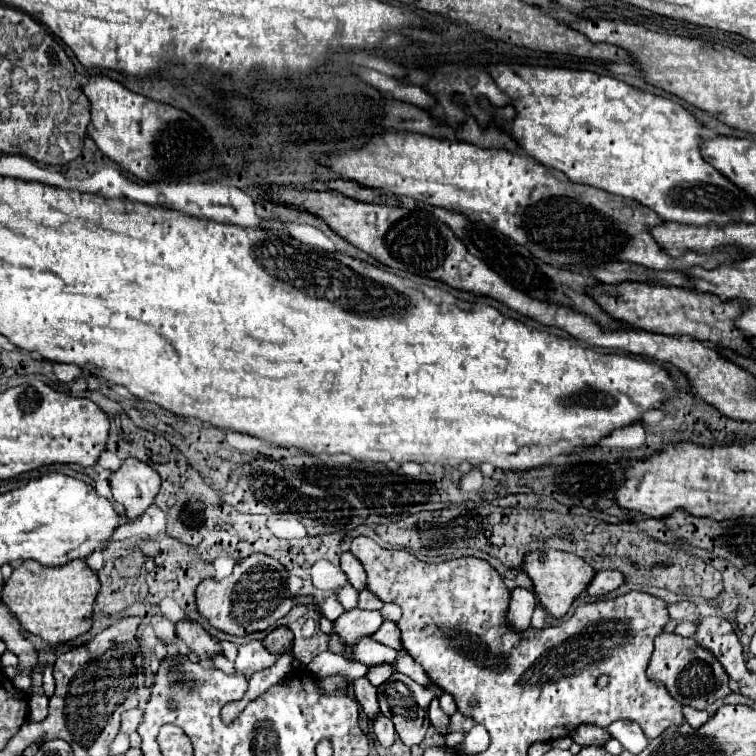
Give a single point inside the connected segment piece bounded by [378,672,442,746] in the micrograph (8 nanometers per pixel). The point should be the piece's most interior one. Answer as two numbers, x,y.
402,700

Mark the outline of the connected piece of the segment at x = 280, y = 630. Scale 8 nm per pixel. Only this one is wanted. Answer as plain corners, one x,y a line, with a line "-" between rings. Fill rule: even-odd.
278,626
274,630
268,632
268,636
262,640
264,648
272,654
278,654
278,652
284,652
292,646
292,640
294,640
294,634
290,632
290,628
286,626

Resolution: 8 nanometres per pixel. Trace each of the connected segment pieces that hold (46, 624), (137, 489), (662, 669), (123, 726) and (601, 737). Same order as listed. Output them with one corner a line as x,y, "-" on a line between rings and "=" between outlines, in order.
24,560
6,580
2,588
2,602
8,604
28,632
50,644
66,644
90,630
92,622
88,620
92,616
92,604
98,590
98,576
84,560
74,560
58,568
46,568
34,560
=
126,458
126,462
116,472
112,472
110,488
114,500
124,506
126,516
134,520
144,514
158,494
160,476
154,468
140,462
138,458
=
662,632
656,636
654,652
652,652
646,674
652,682
660,682
662,686
666,686
670,696
676,696
676,700
680,704
686,704
686,706
692,706
698,710
704,710
714,700
730,694
728,676
726,676
722,664
716,660
716,656
712,652
708,652
706,648
698,646
692,638
684,638
684,636
676,636
676,634
=
138,708
122,712
122,716
120,716
120,732
124,732
124,734
134,732
138,728
140,720
142,720
142,710
138,710
=
582,724
572,734
572,740
580,746
604,746
606,744
606,730
598,728
598,726

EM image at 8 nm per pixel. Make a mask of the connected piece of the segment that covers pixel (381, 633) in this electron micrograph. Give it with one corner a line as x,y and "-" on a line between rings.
386,620
382,624
382,628
374,634
374,640
376,642
382,642
382,644
394,648
394,650
402,650
402,646
400,646
400,630
398,630
396,622
388,622

